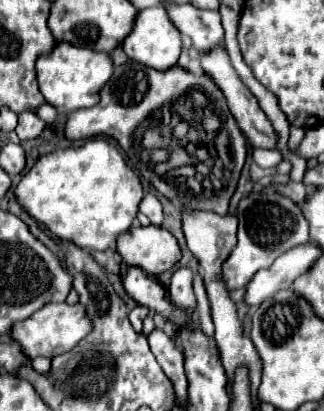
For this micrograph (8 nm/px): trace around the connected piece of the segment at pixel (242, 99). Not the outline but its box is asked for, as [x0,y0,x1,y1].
[200,49,276,149]

